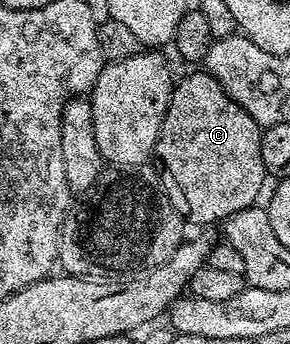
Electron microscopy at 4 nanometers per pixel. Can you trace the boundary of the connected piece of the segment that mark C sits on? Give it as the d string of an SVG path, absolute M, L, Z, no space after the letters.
M199 71L175 81L154 153L154 160L160 163L159 175L162 177L164 194L176 213L189 225L212 224L215 220L223 222L238 210L253 207L259 201L256 199L266 181L260 145L261 125L256 124L254 118L250 118L250 114L238 106L238 102L228 97L226 90L222 90L220 83L210 73Z

